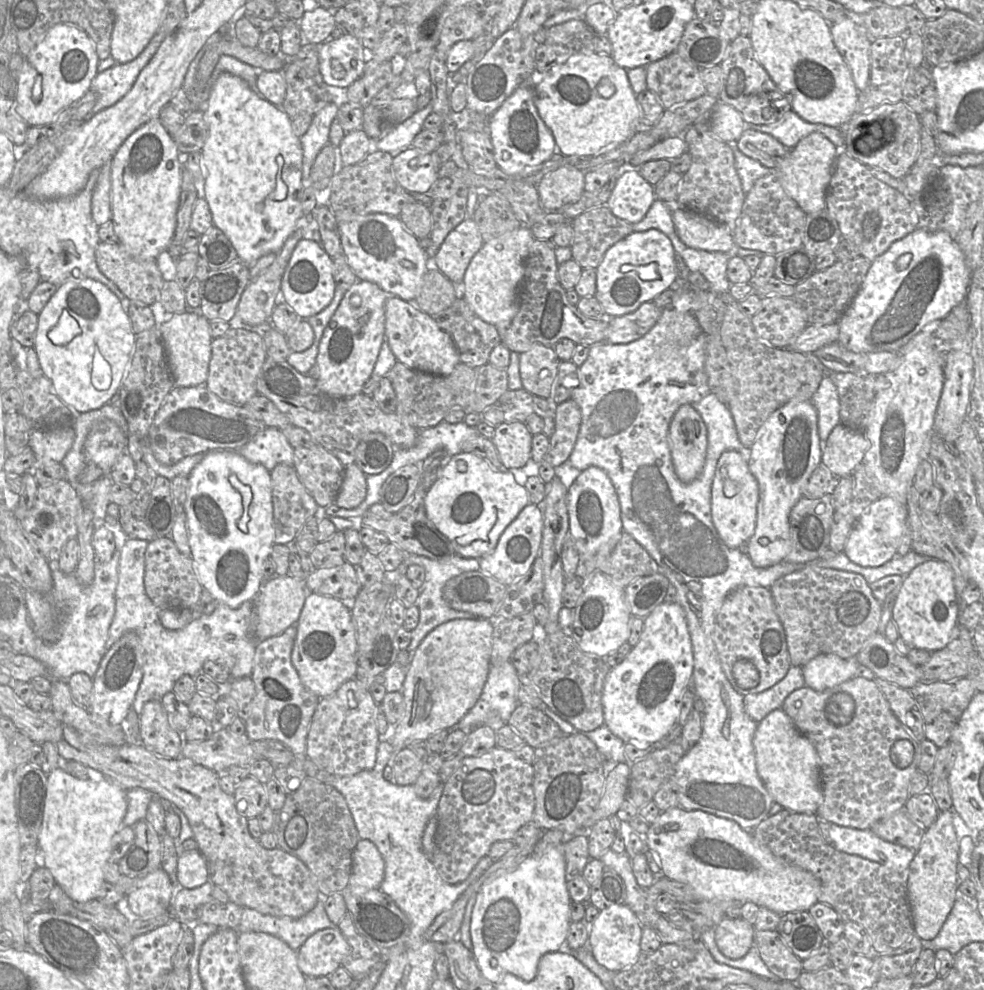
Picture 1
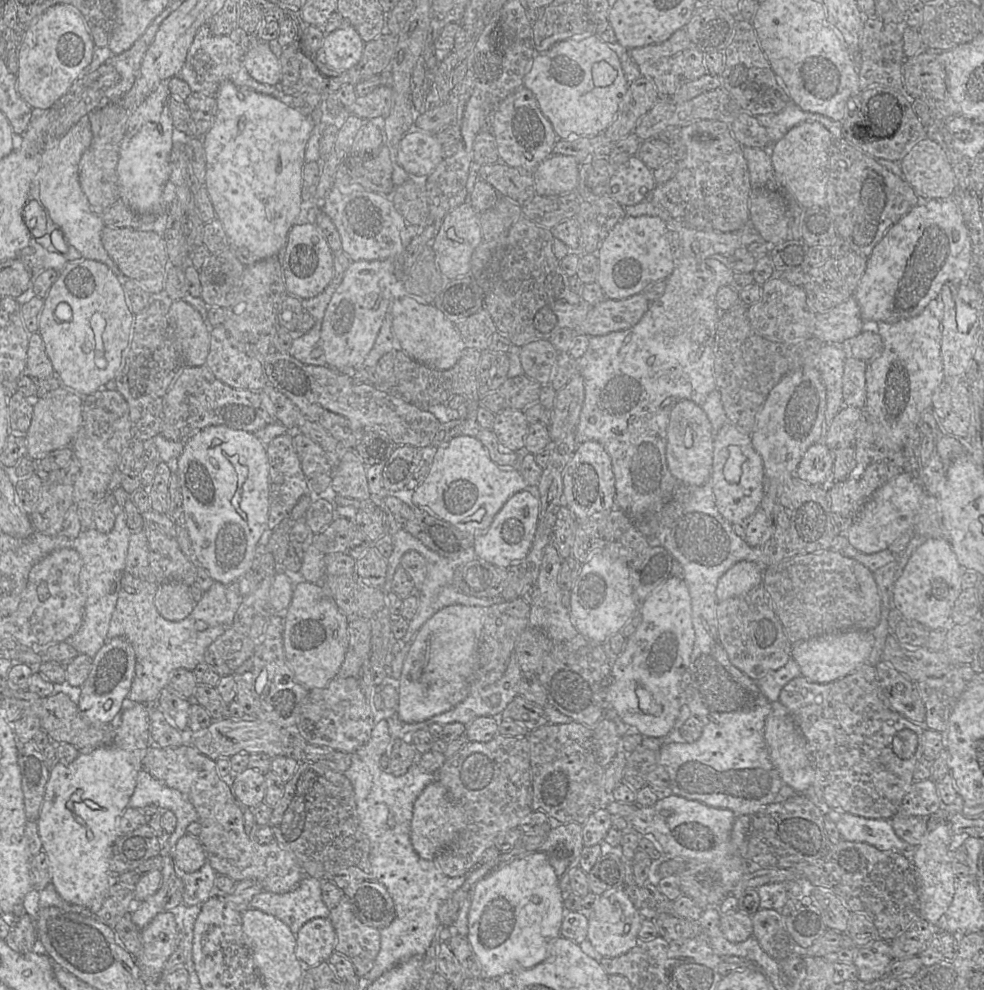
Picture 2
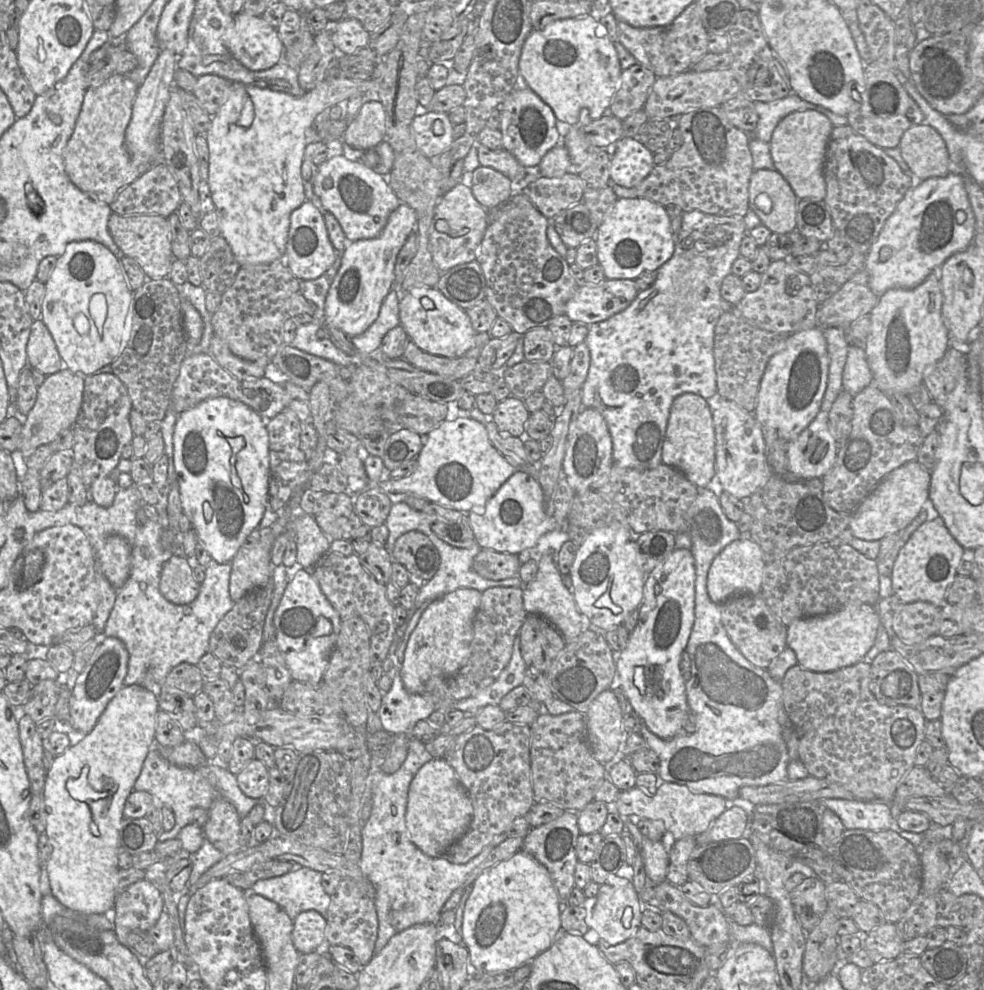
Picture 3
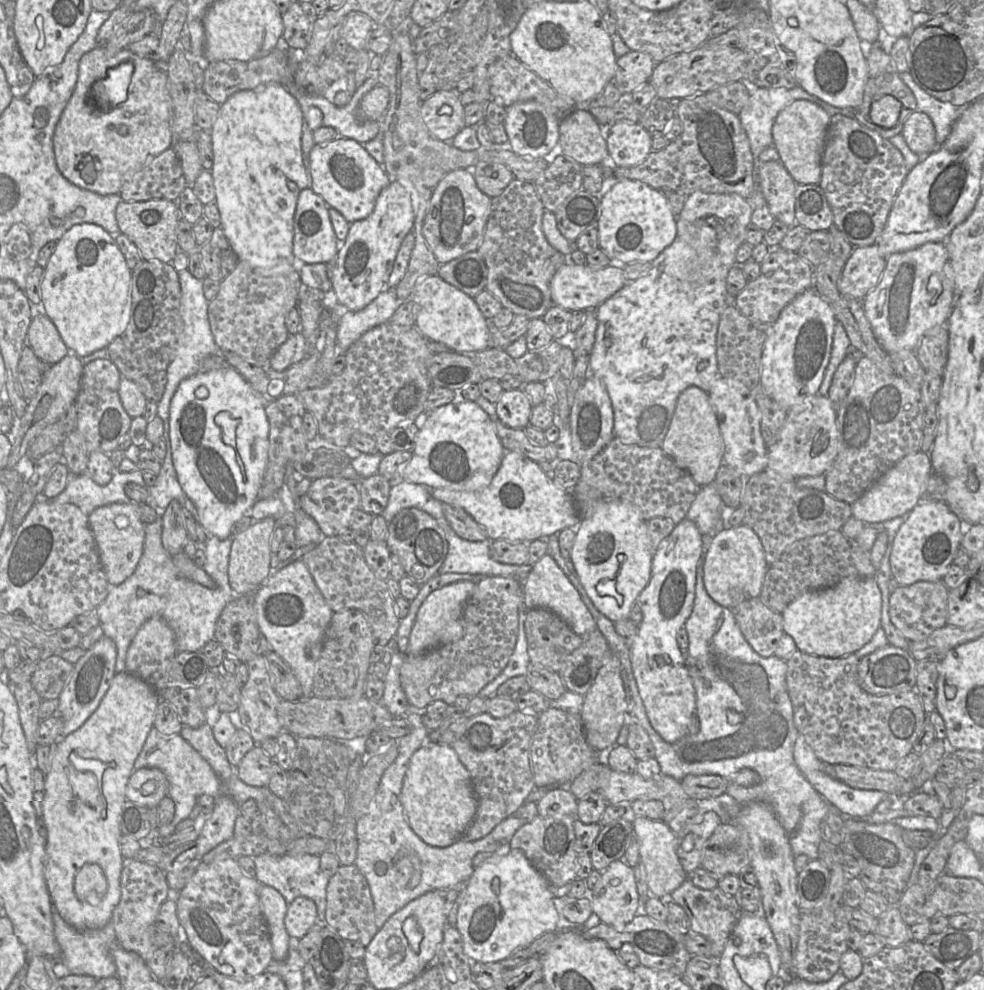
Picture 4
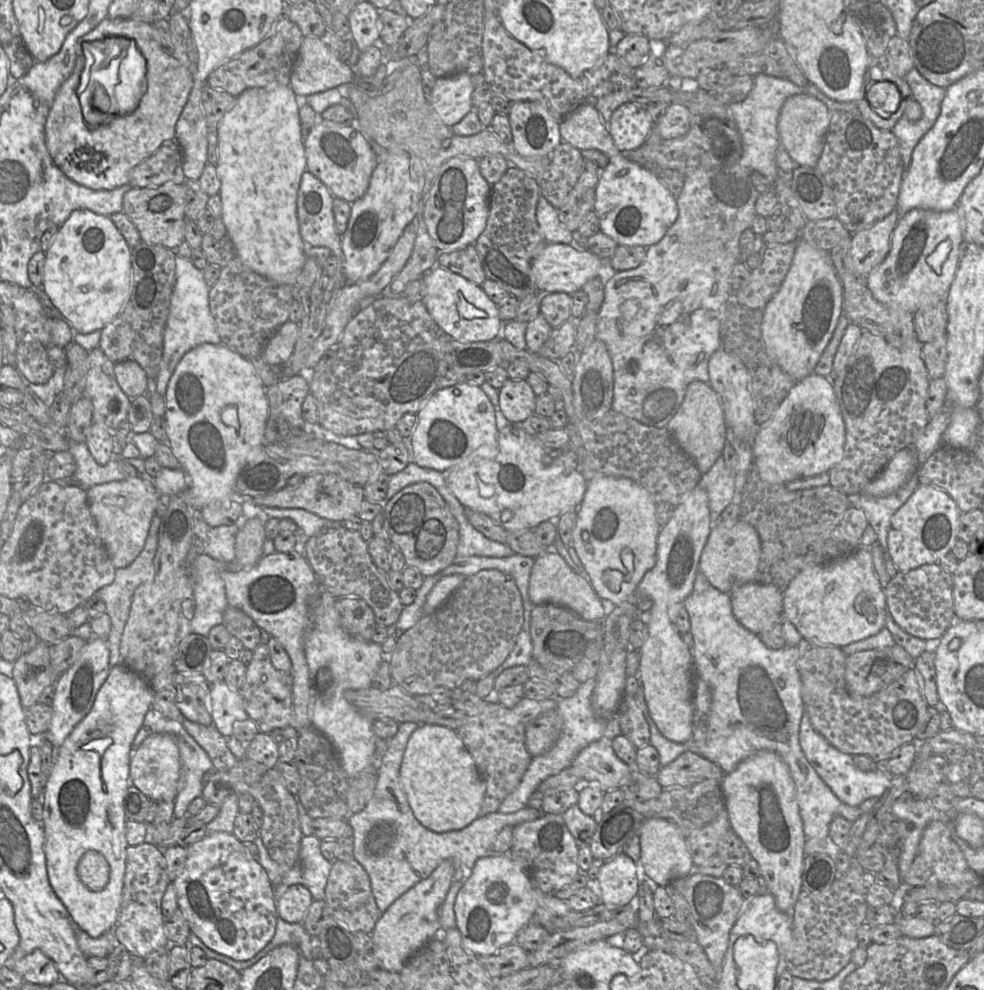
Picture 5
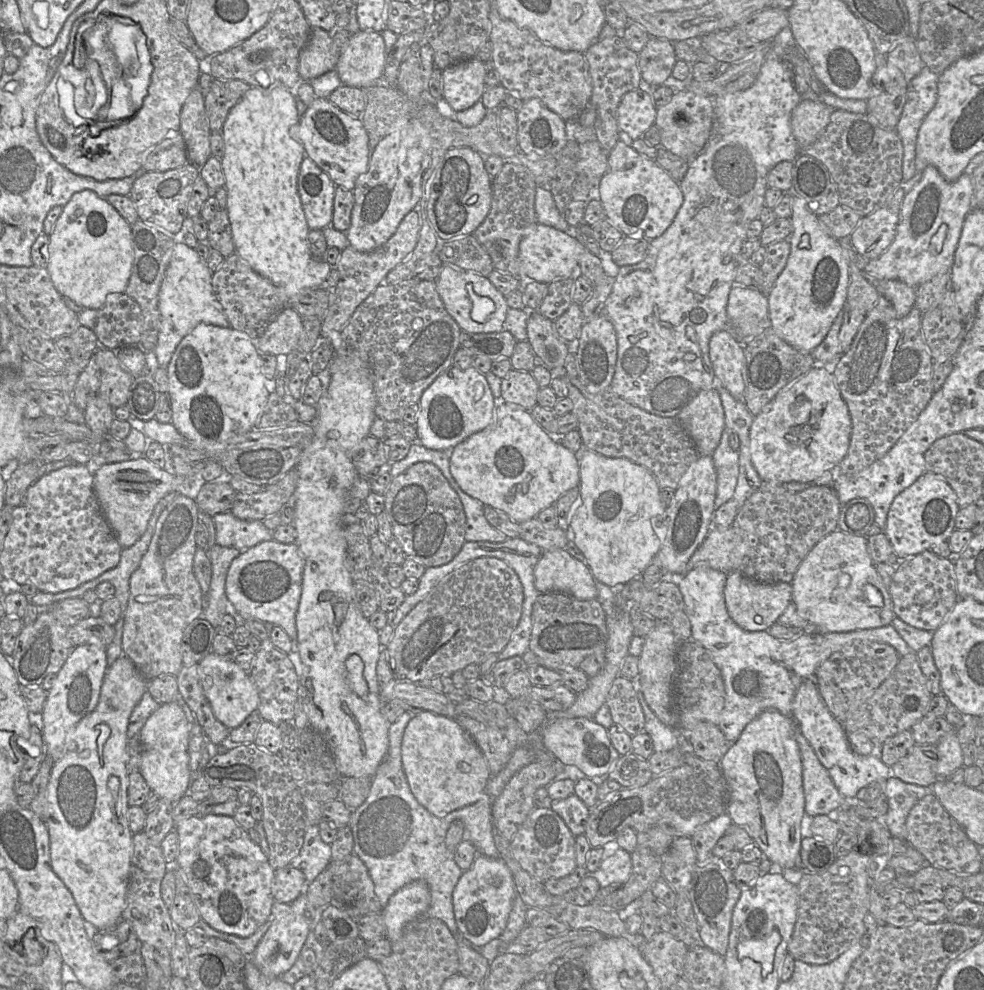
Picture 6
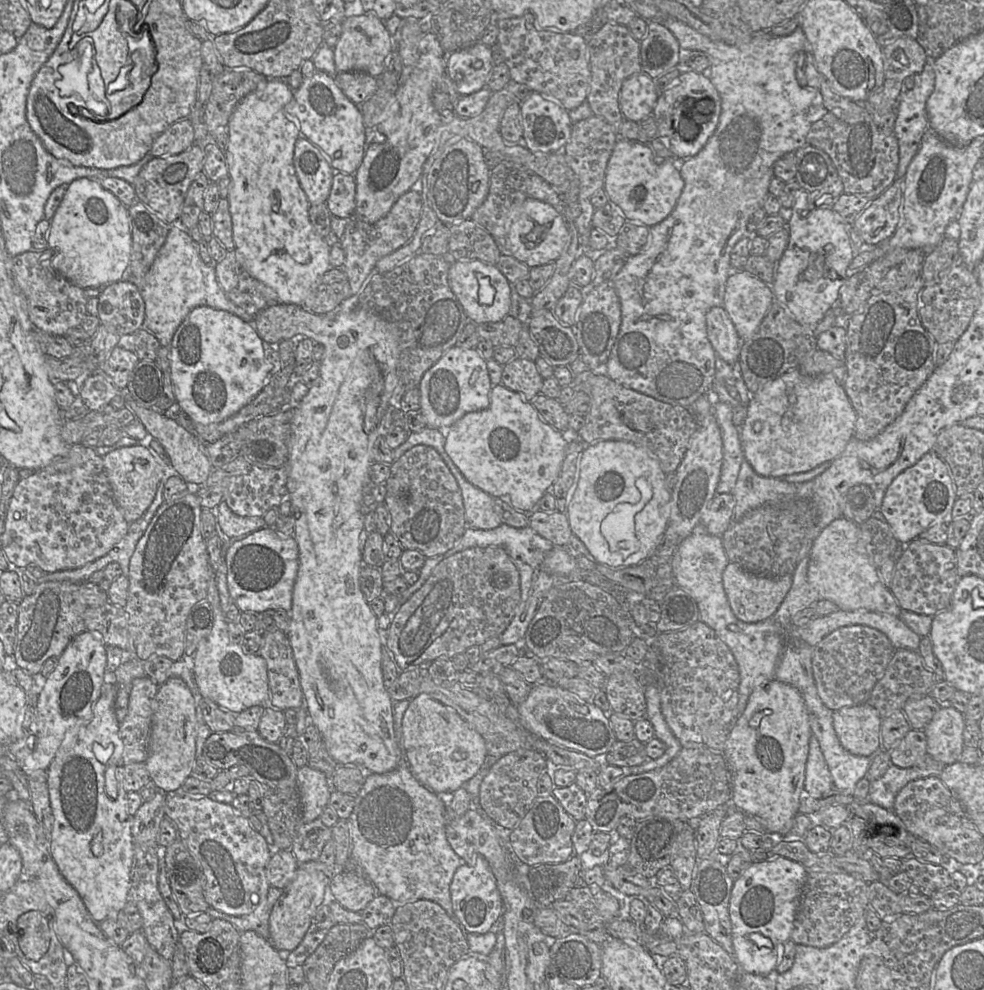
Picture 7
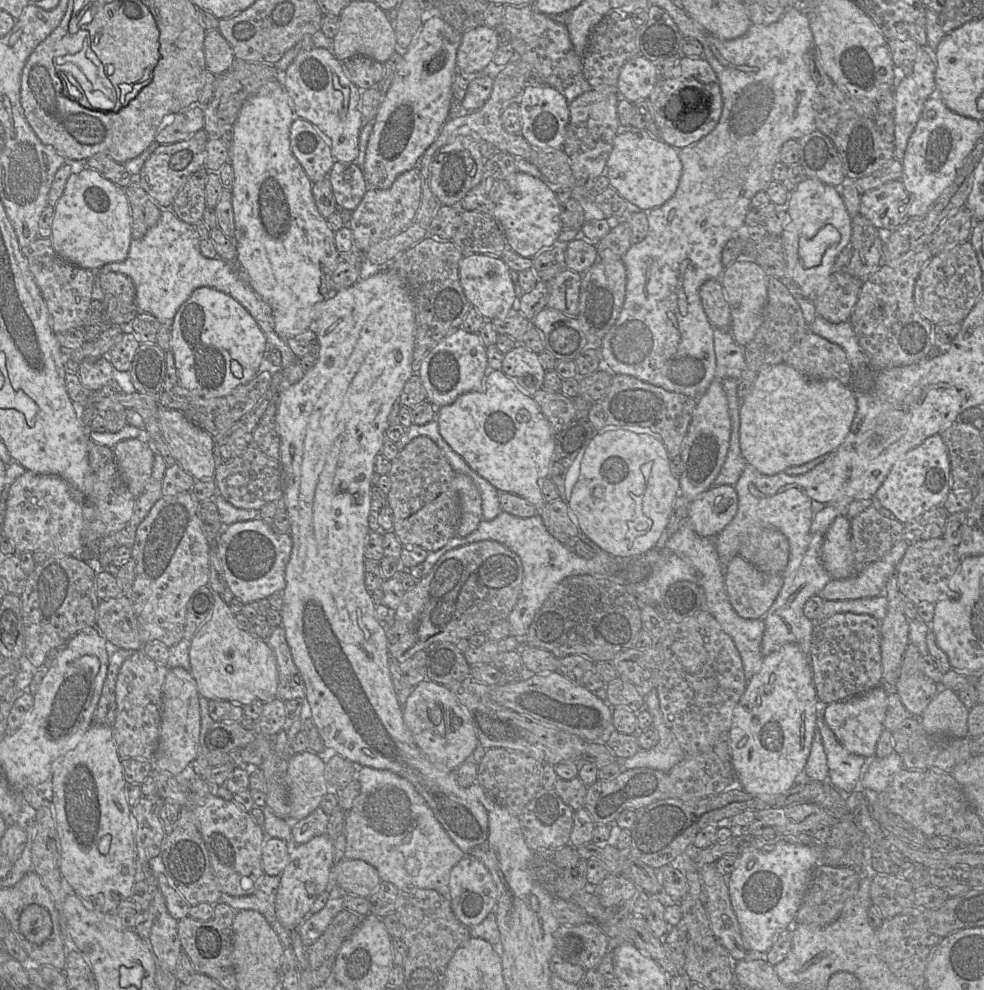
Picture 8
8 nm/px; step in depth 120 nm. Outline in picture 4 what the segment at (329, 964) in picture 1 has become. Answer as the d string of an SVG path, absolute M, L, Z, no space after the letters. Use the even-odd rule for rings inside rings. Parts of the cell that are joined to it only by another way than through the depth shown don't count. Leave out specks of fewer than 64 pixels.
M297 897L288 905L285 915L285 928L291 938L300 940L318 918L317 907L313 900L306 897Z

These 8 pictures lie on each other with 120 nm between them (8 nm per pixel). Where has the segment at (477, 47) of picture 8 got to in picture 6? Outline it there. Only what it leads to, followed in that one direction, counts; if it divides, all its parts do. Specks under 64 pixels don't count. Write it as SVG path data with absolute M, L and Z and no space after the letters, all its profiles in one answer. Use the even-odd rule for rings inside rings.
M475 57L442 71L443 98L455 111L474 106L485 91L486 64Z

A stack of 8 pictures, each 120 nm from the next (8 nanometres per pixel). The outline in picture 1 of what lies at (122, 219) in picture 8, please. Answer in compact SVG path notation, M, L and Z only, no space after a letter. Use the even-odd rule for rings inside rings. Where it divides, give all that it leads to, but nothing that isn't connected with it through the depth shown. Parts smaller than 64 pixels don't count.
M91 278L78 279L66 282L57 288L55 294L50 298L44 309L39 314L39 323L34 348L37 352L41 369L44 375L52 382L55 392L62 402L75 414L86 413L97 410L110 403L117 395L123 378L128 371L128 361L132 361L135 352L136 335L133 331L128 312L125 312L119 298L109 290L103 283Z

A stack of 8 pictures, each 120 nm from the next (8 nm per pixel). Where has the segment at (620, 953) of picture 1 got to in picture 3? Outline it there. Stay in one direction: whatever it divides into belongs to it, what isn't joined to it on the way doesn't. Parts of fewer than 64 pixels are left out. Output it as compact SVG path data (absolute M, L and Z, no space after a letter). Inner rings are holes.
M615 877L599 886L595 899L585 900L588 909L588 927L608 945L614 946L633 937L641 927L642 905L633 884L625 877Z

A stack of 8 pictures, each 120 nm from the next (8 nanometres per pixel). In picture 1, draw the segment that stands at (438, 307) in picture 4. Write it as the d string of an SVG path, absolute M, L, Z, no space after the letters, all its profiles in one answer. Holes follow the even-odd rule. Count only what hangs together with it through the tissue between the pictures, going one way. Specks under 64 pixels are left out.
M390 296L385 303L385 339L397 361L407 367L438 376L448 376L460 362L451 337L439 328L433 316L420 310L416 301Z

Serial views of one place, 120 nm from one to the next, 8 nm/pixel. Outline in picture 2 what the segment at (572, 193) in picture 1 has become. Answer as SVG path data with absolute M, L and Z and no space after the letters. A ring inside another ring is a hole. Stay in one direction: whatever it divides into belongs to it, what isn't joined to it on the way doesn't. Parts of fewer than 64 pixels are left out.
M551 154L533 173L536 193L552 196L577 192L579 169L579 163L574 157Z

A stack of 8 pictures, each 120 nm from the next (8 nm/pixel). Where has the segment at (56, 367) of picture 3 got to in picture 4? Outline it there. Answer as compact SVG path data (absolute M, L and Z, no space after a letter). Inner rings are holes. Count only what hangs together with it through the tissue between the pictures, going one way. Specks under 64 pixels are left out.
M36 310L32 319L27 344L42 362L49 365L59 362L69 354L56 326L41 310Z

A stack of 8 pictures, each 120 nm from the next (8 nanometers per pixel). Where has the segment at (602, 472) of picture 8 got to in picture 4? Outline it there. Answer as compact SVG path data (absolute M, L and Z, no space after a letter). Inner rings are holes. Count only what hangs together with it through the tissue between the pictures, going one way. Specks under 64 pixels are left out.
M622 500L601 502L590 517L580 522L571 560L582 586L596 609L614 623L629 619L632 606L649 583L653 560L647 521L643 519L640 509Z

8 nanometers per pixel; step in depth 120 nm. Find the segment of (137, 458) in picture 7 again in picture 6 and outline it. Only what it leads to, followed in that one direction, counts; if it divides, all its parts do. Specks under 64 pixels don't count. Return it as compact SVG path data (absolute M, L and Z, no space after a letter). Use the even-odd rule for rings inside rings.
M145 457L122 462L104 464L94 469L94 490L101 510L112 528L121 547L132 546L145 532L156 504L169 492L185 494L196 501L199 488L205 483L199 471L191 477L180 477L159 468Z

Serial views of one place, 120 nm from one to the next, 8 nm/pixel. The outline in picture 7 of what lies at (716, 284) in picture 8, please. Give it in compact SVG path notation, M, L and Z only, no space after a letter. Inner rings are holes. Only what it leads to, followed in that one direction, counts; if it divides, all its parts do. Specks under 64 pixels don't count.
M711 308L706 314L706 324L708 339L717 356L730 364L737 364L743 341L725 308Z

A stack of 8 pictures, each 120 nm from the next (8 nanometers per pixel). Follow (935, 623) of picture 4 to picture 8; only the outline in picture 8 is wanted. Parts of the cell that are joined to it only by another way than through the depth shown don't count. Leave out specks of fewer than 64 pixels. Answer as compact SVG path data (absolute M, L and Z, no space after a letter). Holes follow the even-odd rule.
M943 537L914 542L908 546L896 569L899 591L916 605L923 601L936 604L940 599L949 597L957 599L958 594L950 590L950 581L960 561L957 549Z

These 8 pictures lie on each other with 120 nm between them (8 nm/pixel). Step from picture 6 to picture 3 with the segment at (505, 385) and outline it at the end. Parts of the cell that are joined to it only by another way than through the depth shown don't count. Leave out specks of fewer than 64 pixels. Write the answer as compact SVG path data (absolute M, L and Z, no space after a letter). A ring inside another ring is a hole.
M509 396L498 402L493 413L493 421L501 433L524 438L529 415L523 400Z

